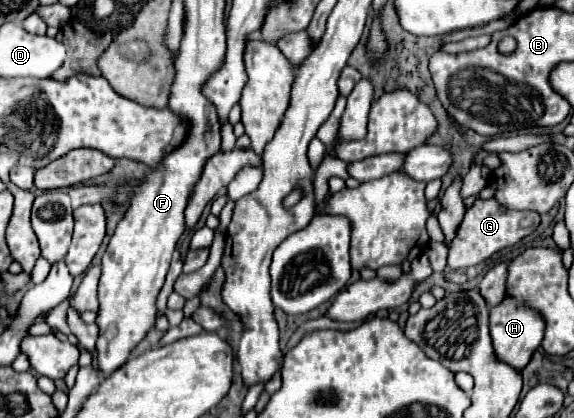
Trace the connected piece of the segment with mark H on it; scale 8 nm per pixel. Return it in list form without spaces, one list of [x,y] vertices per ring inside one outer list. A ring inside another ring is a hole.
[[[506,294],[506,298],[498,306],[492,306],[490,310],[490,334],[496,356],[518,370],[522,370],[528,364],[534,350],[542,344],[544,330],[546,330],[544,318],[538,316],[536,310],[530,310],[530,306],[518,306],[518,302],[510,298],[510,294]]]

